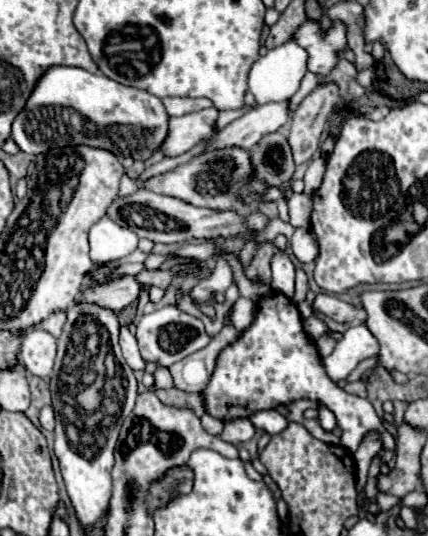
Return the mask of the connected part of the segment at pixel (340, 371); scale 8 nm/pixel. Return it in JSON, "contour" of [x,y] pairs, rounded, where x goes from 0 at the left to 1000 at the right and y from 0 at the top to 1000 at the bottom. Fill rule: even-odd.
{"contour":[[[820,608],[787,638],[778,660],[755,668],[759,694],[778,713],[806,709],[839,675],[876,664],[881,653],[886,642],[857,608]]]}

